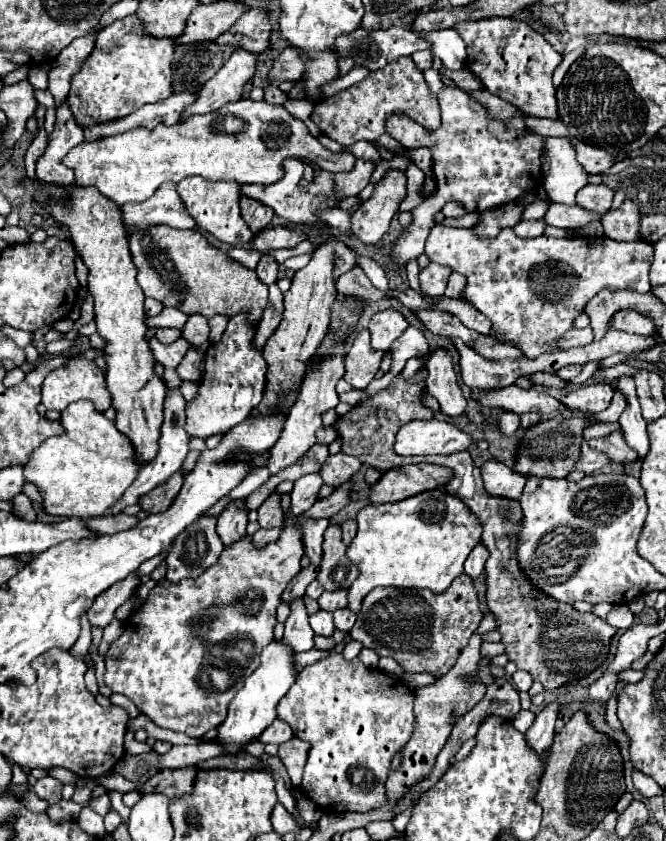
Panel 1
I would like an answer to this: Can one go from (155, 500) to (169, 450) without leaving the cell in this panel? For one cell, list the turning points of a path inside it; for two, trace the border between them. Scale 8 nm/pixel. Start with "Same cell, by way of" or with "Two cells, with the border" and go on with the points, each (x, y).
Two cells, with the border (139, 504), (139, 500), (144, 495), (147, 495), (160, 483), (165, 483), (178, 469), (182, 468)

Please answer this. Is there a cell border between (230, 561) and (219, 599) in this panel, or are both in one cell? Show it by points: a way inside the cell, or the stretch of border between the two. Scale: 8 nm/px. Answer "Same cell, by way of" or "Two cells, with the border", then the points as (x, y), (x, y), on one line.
Same cell, by way of (232, 580)

